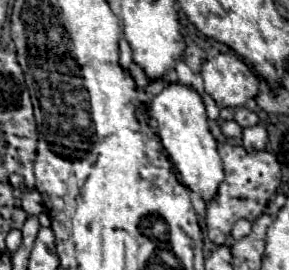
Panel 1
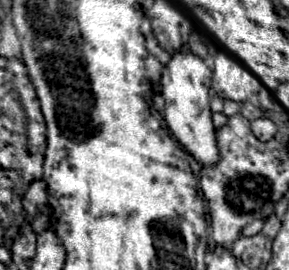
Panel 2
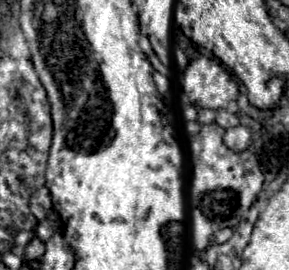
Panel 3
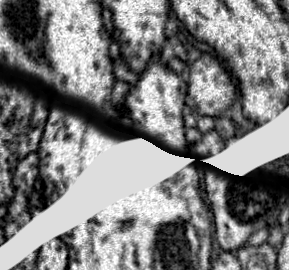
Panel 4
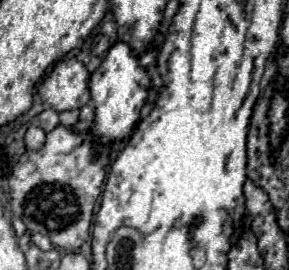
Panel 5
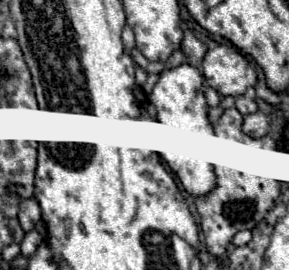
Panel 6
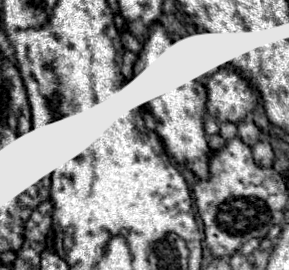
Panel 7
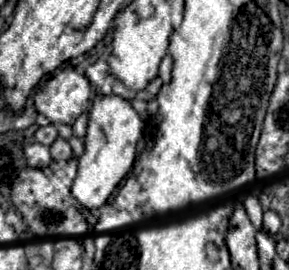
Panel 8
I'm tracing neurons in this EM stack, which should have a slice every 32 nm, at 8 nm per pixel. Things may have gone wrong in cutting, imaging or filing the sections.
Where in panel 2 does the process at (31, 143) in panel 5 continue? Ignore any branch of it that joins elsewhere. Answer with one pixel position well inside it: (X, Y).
(264, 128)

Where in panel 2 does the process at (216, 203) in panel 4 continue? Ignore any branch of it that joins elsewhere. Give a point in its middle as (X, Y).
(252, 176)

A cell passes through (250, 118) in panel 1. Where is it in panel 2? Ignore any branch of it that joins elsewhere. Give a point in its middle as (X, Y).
(251, 113)

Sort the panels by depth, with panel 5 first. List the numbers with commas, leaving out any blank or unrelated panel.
5, 7, 4, 2, 3, 6, 8, 1

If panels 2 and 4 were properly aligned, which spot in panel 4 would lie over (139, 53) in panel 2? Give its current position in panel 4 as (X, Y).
(106, 84)

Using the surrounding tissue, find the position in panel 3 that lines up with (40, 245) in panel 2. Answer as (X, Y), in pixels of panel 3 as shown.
(49, 250)

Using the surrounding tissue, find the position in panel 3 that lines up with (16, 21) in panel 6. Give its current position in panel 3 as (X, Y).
(27, 37)

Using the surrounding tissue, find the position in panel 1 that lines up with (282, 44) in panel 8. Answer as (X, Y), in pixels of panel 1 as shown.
(9, 29)

